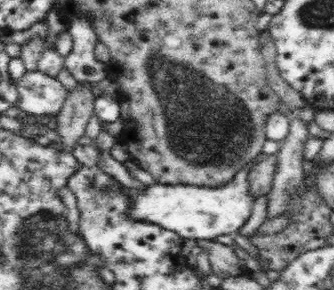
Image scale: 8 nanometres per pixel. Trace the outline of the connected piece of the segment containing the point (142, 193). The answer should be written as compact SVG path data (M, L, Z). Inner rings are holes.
M260 153L247 166L241 168L226 185L217 188L189 186L188 184L159 184L145 187L143 190L124 188L128 202L128 216L133 220L142 220L156 224L165 230L176 232L182 239L210 240L217 236L227 236L237 232L249 220L251 204L255 197L249 191L248 173L250 168L267 158Z

